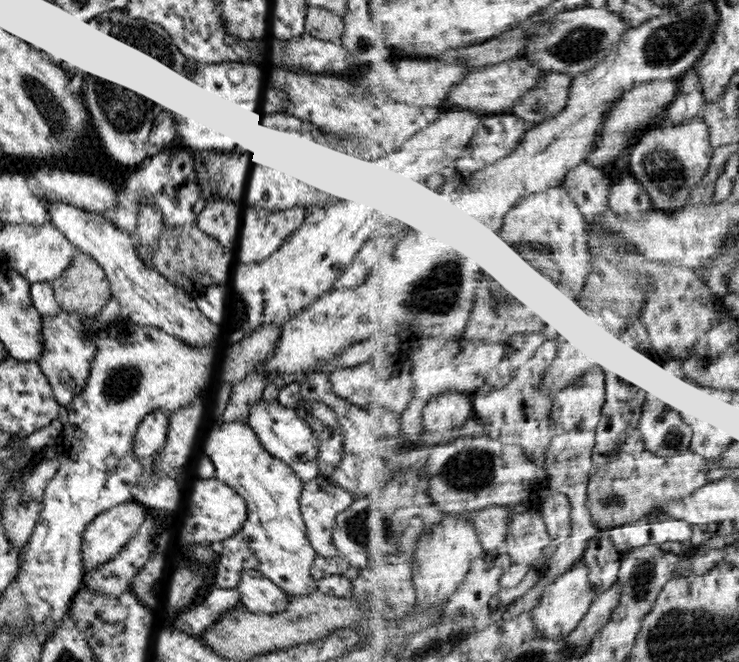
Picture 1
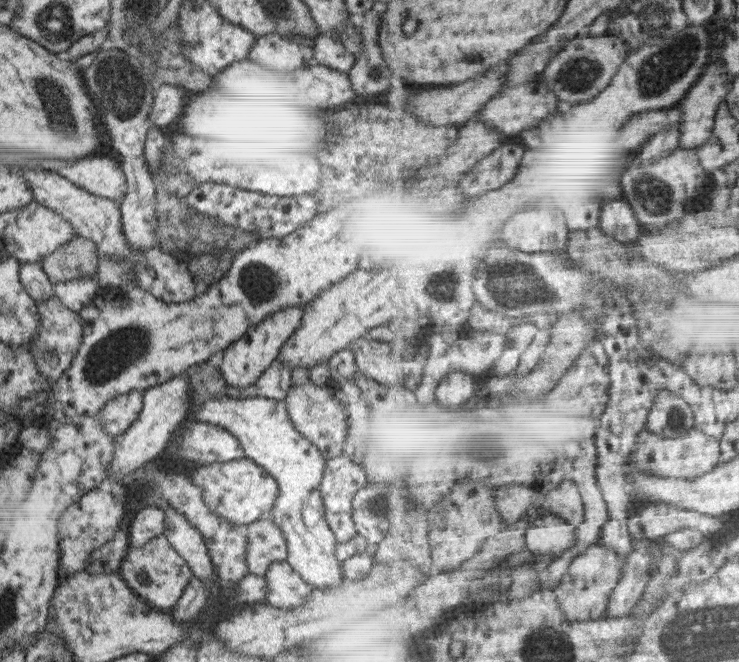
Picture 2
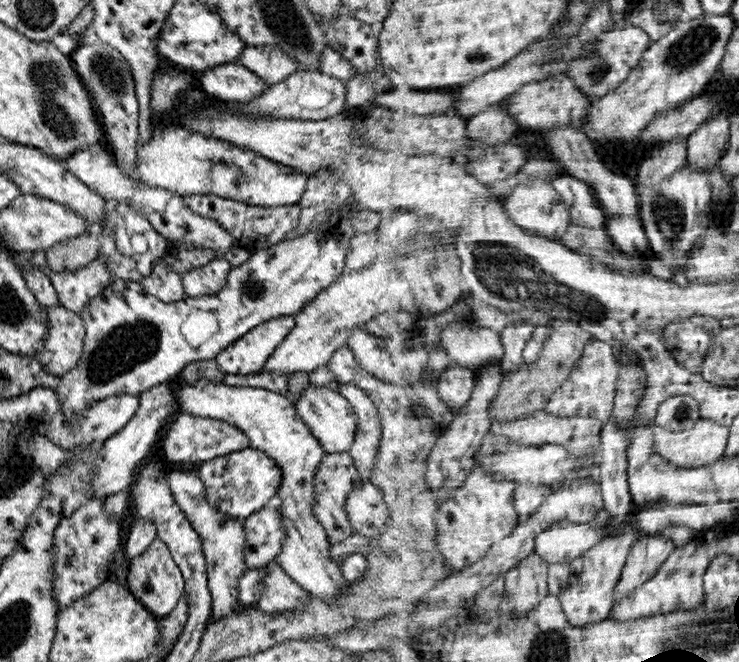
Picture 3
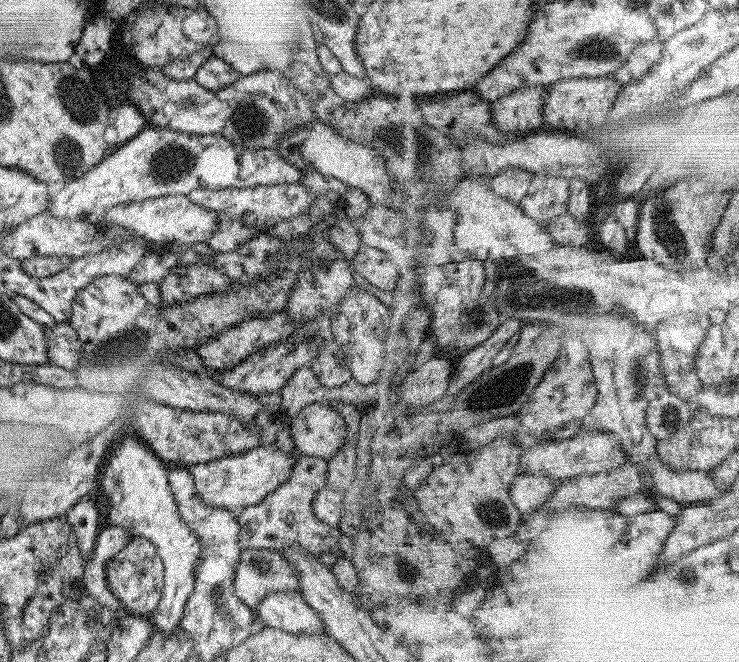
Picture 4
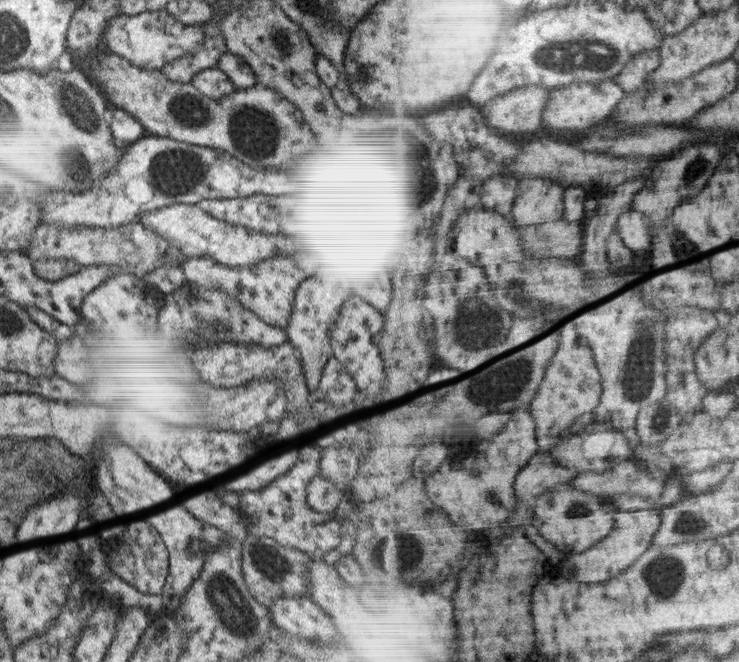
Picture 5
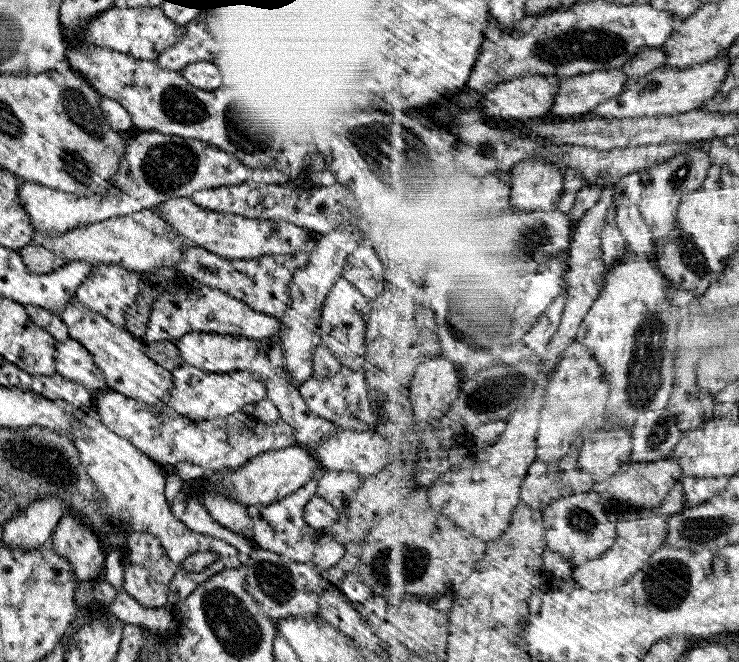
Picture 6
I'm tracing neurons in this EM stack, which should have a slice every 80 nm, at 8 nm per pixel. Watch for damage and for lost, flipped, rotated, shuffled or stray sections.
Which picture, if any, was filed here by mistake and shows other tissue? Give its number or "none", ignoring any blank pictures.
none

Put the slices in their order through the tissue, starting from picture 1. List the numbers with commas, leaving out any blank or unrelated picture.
1, 2, 3, 4, 5, 6

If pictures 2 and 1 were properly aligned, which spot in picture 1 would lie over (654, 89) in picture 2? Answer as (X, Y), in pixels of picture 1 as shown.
(668, 57)

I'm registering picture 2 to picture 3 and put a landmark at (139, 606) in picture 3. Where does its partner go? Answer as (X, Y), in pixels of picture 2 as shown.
(135, 597)

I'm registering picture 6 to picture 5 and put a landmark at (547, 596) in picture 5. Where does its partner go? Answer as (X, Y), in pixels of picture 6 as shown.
(551, 606)

